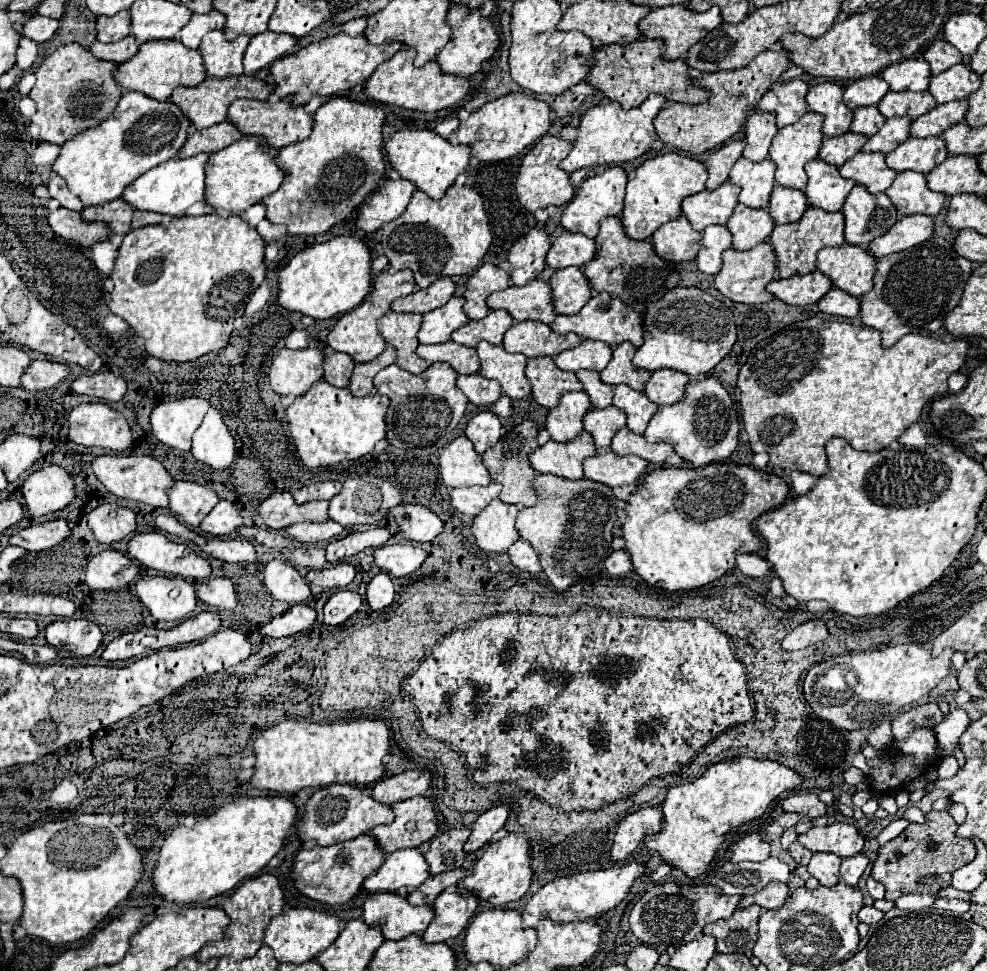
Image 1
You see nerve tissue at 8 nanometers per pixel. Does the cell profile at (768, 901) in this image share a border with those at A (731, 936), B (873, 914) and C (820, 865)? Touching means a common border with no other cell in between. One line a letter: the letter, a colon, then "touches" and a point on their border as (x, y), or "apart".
A: touches (750, 905)
B: apart
C: apart

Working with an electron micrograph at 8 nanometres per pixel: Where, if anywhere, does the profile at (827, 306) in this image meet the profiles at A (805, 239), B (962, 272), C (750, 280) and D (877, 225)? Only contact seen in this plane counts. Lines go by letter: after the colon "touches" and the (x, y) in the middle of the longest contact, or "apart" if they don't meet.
A: apart
B: touches (860, 306)
C: apart
D: apart

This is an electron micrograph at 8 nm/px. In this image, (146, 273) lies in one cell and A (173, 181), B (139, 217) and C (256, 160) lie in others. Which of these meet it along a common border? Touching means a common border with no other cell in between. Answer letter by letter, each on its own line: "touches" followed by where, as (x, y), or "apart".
A: touches (176, 216)
B: touches (150, 224)
C: touches (228, 213)

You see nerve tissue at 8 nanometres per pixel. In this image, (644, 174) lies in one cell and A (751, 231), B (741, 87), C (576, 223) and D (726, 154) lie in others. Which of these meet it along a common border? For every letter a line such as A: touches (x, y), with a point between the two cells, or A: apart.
A: apart
B: touches (681, 151)
C: touches (624, 195)
D: touches (707, 173)

